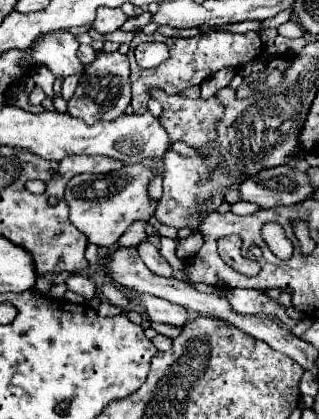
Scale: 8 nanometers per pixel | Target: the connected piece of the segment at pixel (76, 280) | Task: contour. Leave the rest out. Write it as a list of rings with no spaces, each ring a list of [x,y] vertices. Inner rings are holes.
[[[81,274],[69,276],[69,278],[65,280],[65,284],[67,284],[67,290],[81,294],[85,300],[91,300],[91,298],[97,294],[97,288],[95,288],[93,280],[89,280],[89,278],[81,276]]]

